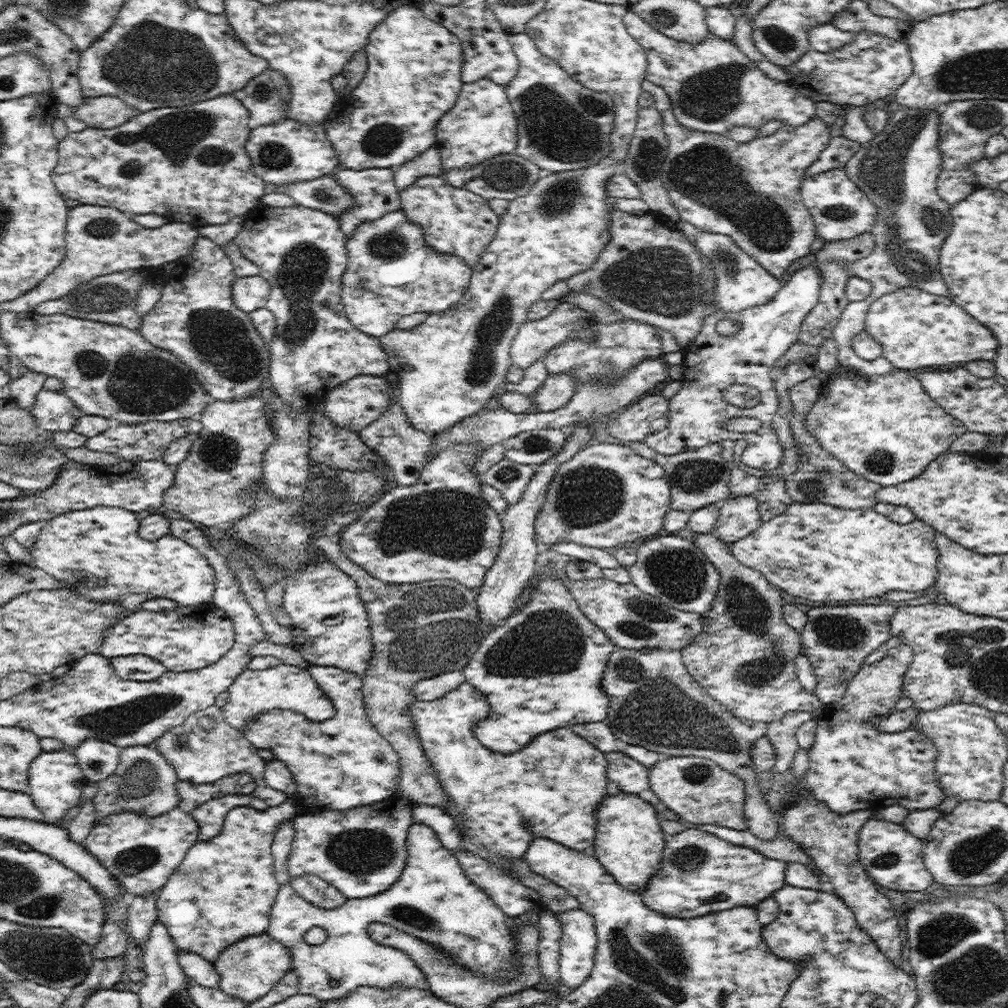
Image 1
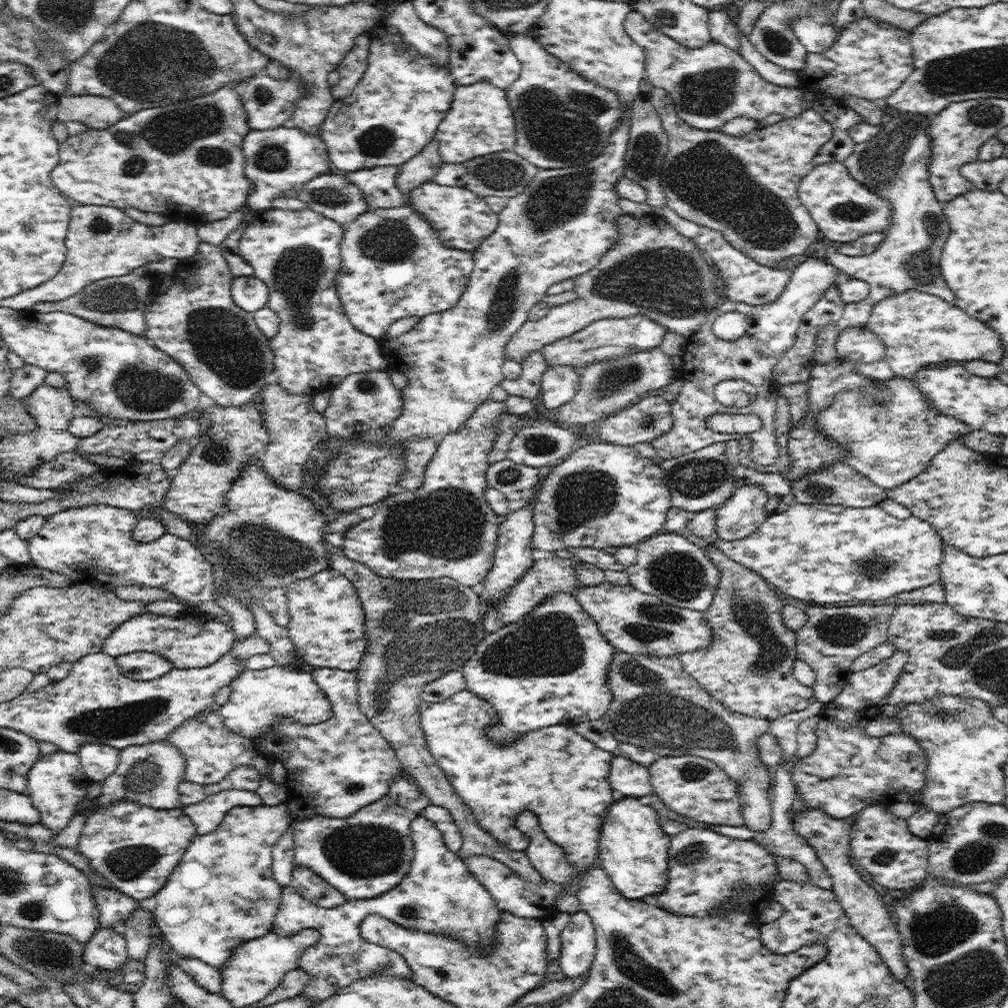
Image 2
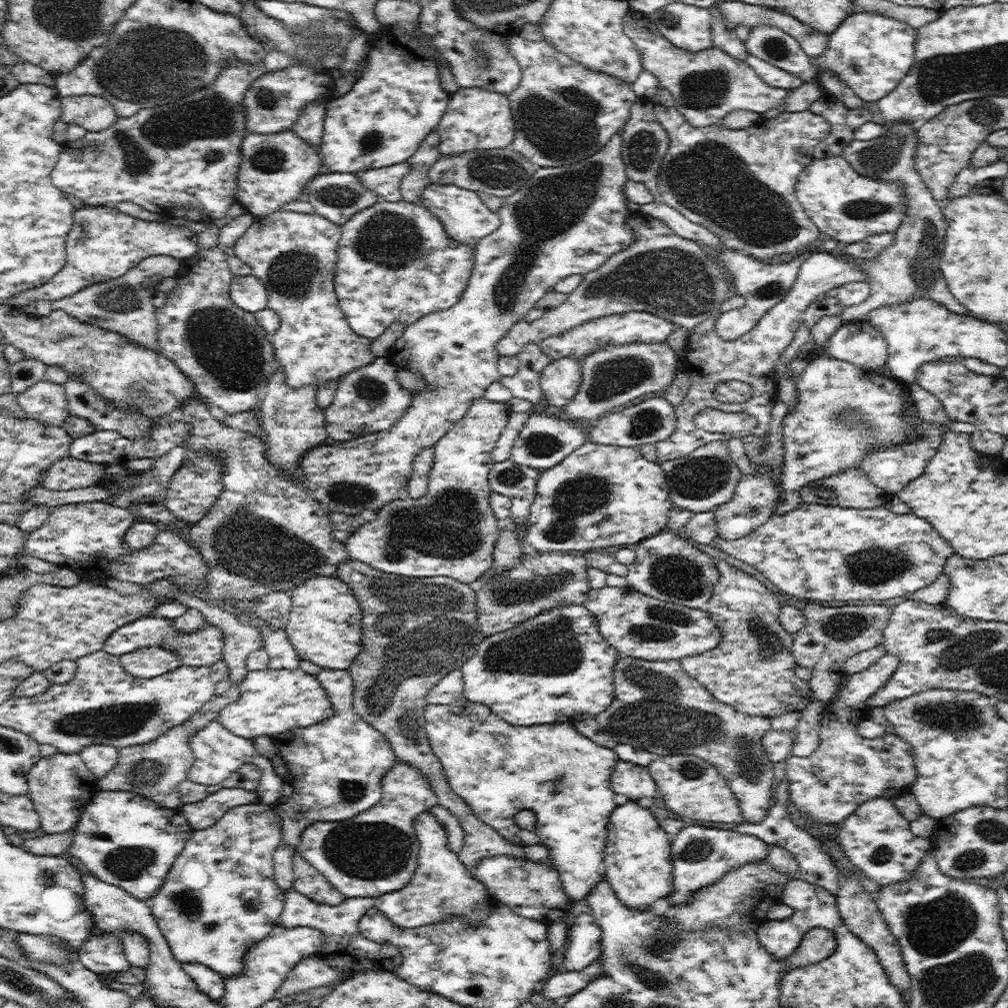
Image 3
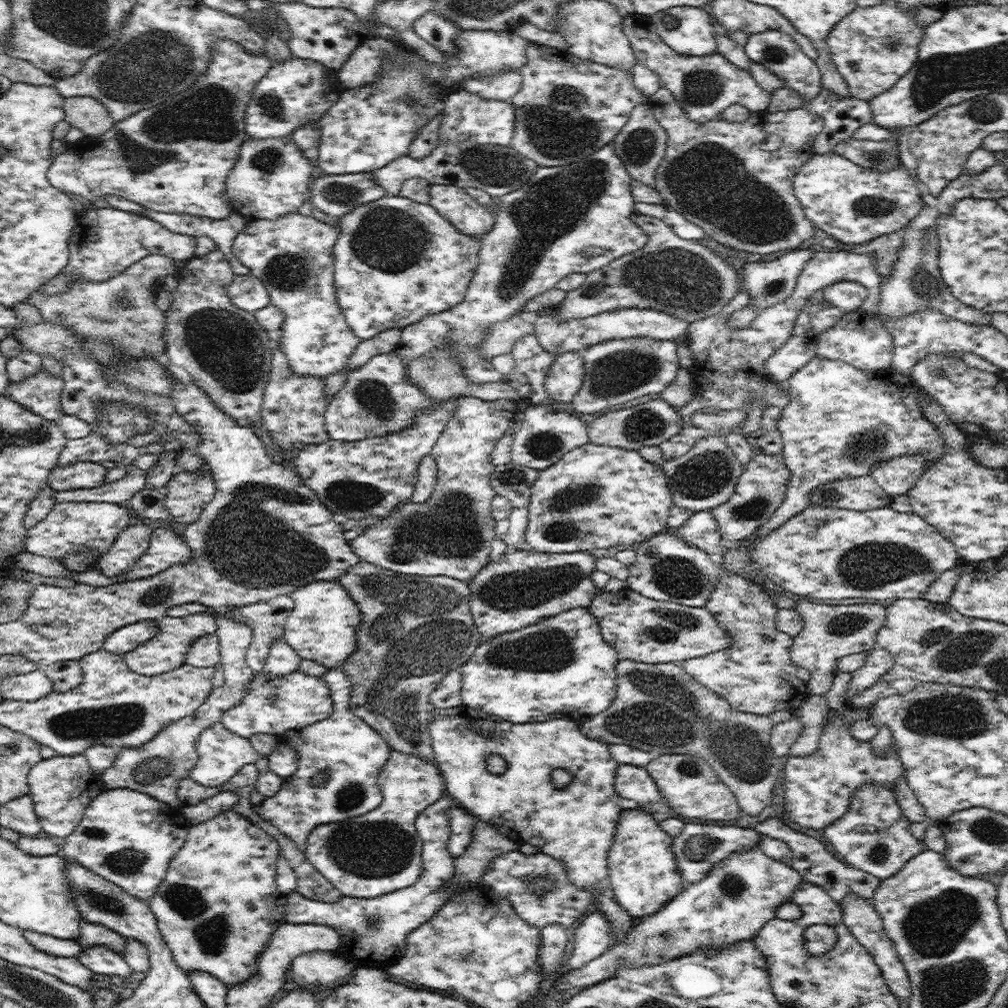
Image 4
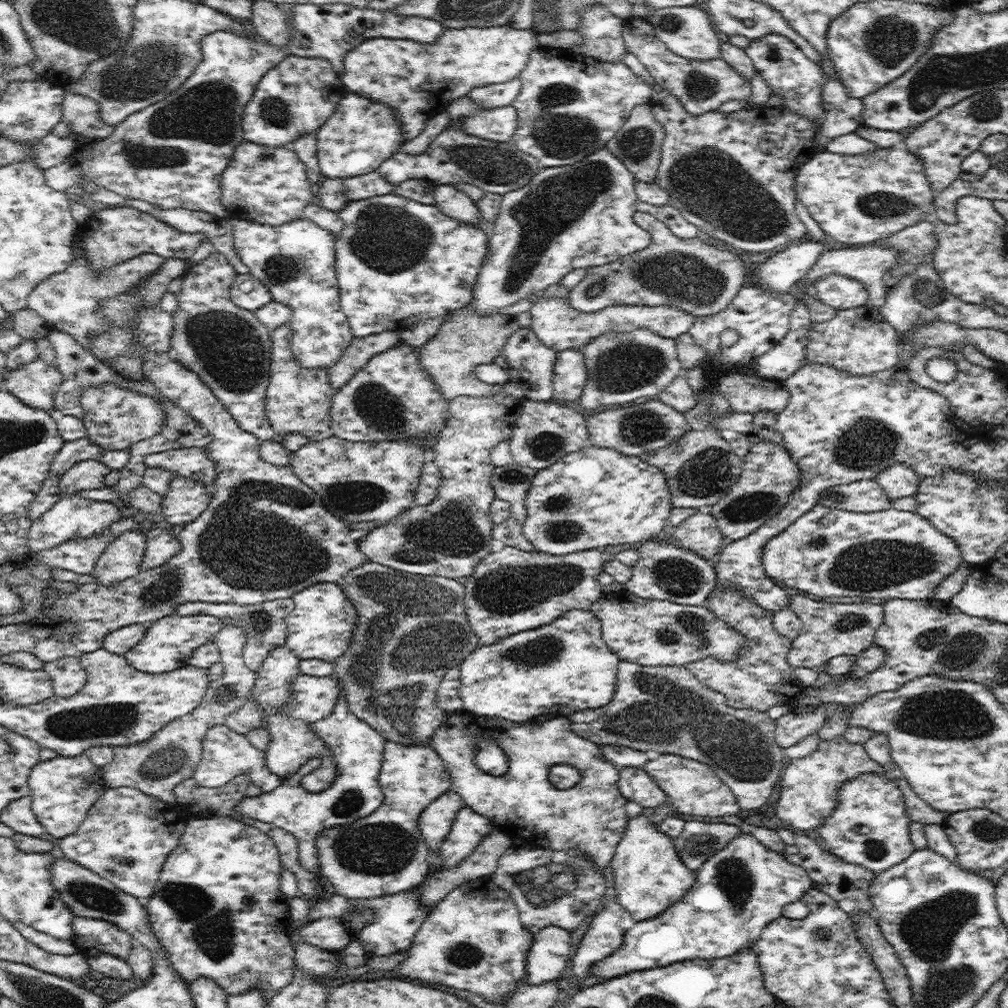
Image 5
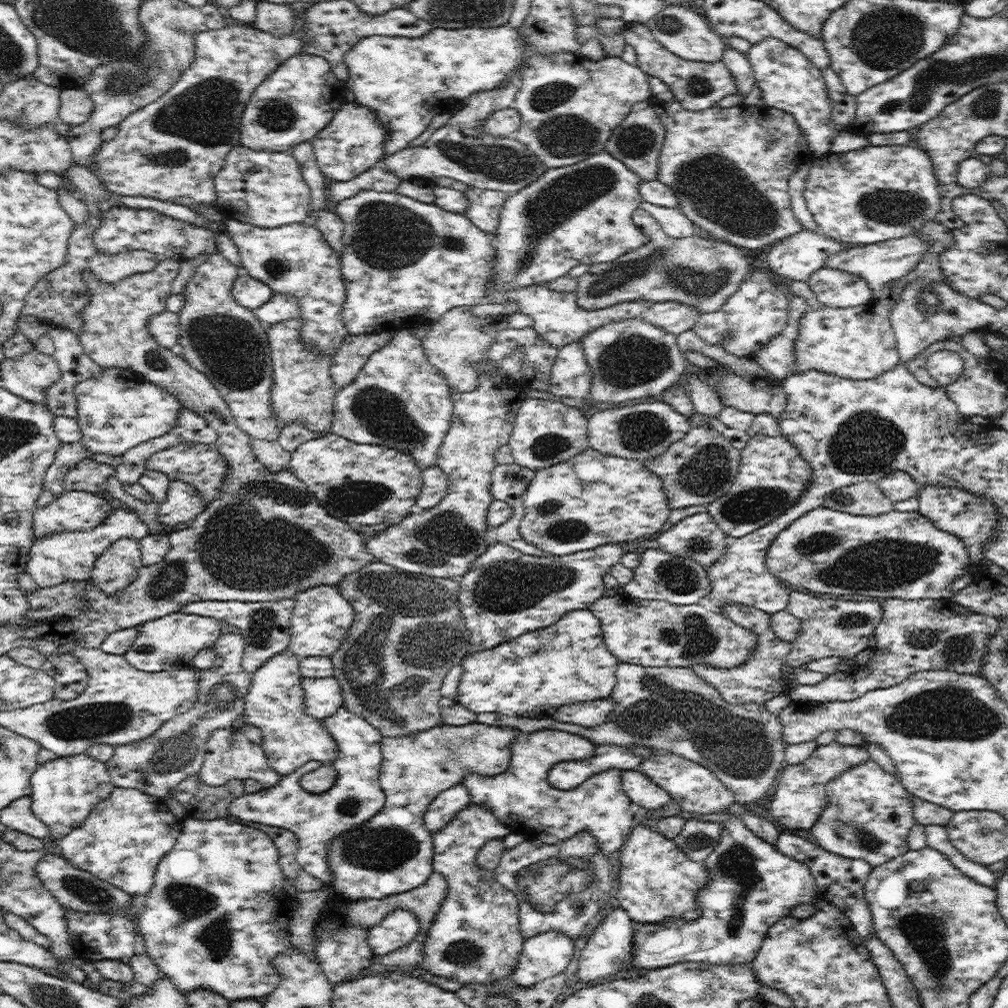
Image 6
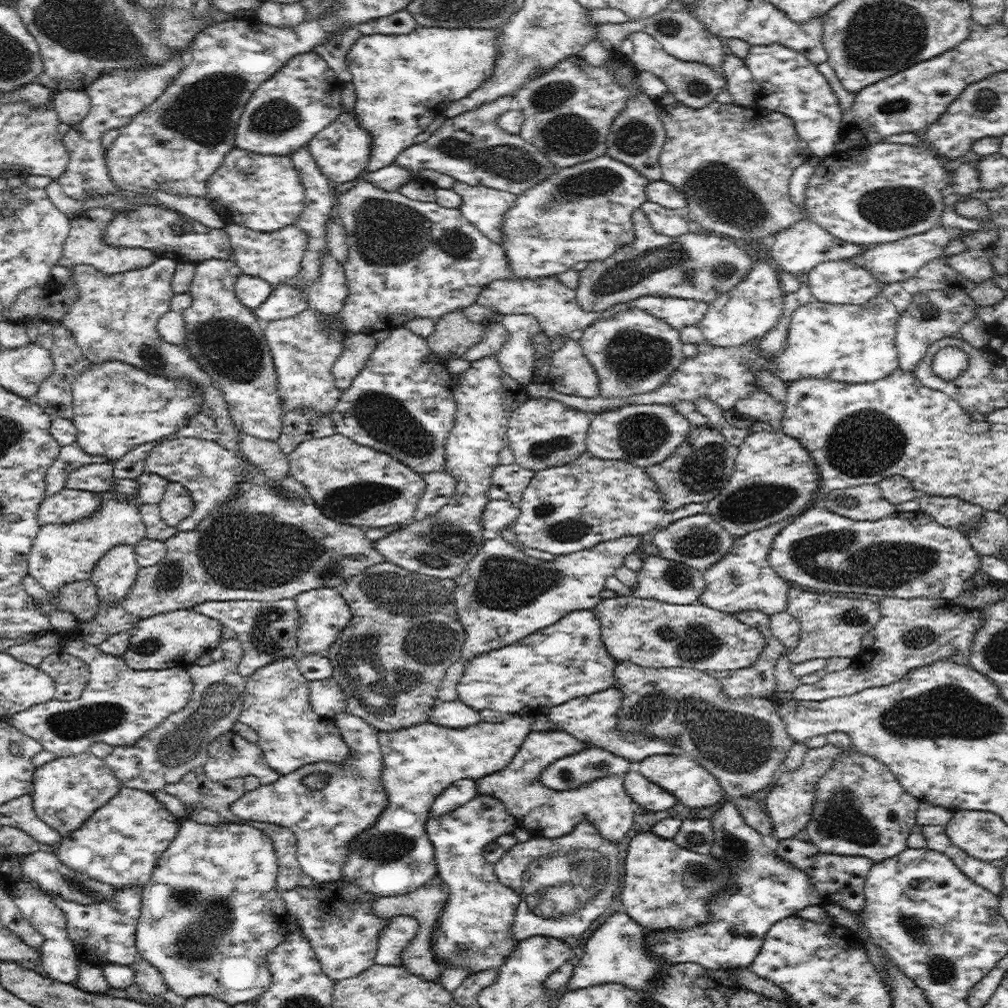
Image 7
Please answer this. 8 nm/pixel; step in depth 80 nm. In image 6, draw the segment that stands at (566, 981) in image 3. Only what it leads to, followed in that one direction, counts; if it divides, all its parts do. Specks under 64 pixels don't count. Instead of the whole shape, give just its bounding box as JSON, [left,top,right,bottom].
[618,816,818,979]

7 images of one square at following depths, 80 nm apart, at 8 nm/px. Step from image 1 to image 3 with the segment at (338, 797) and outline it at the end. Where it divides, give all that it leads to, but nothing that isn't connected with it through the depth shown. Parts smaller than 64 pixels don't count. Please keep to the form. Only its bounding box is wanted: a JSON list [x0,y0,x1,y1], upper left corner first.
[272,669,397,848]

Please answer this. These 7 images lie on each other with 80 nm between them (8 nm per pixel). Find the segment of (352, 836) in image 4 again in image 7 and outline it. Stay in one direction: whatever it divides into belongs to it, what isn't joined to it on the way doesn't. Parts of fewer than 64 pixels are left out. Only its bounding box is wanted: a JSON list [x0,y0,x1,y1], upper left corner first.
[340,715,536,897]

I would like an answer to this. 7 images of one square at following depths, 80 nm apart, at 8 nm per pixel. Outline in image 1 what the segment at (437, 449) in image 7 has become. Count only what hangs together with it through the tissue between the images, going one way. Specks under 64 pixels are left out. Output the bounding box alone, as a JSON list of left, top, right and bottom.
[323,374,391,433]

